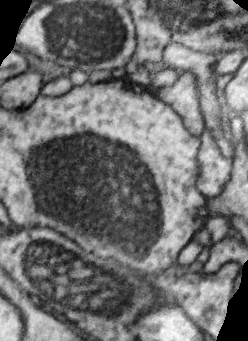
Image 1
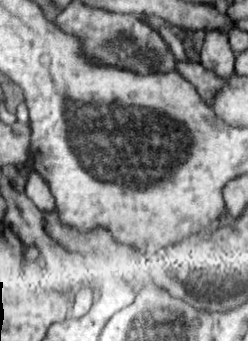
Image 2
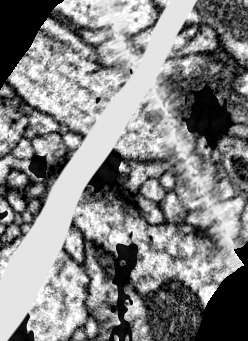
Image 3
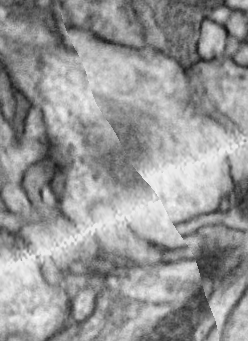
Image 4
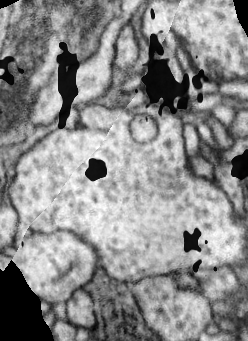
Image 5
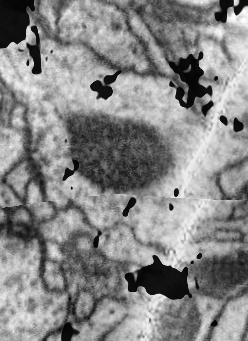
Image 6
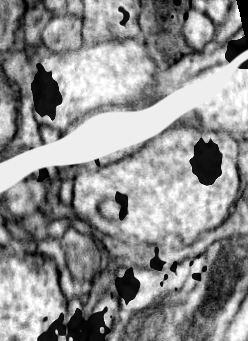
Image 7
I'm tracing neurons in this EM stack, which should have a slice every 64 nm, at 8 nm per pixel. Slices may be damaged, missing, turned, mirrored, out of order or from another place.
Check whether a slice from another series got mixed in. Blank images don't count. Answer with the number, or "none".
3

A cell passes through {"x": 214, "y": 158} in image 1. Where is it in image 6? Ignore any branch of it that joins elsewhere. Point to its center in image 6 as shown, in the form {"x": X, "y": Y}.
{"x": 35, "y": 195}

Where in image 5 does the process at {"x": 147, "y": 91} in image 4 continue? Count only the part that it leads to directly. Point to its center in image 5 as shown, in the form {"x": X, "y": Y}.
{"x": 140, "y": 205}

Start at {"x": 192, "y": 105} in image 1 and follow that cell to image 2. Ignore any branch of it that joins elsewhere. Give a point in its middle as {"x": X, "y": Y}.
{"x": 101, "y": 251}

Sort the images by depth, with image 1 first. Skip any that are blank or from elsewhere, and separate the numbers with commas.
1, 2, 6, 4, 5, 7

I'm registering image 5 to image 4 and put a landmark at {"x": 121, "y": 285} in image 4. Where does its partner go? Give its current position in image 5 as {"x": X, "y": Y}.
{"x": 94, "y": 76}

